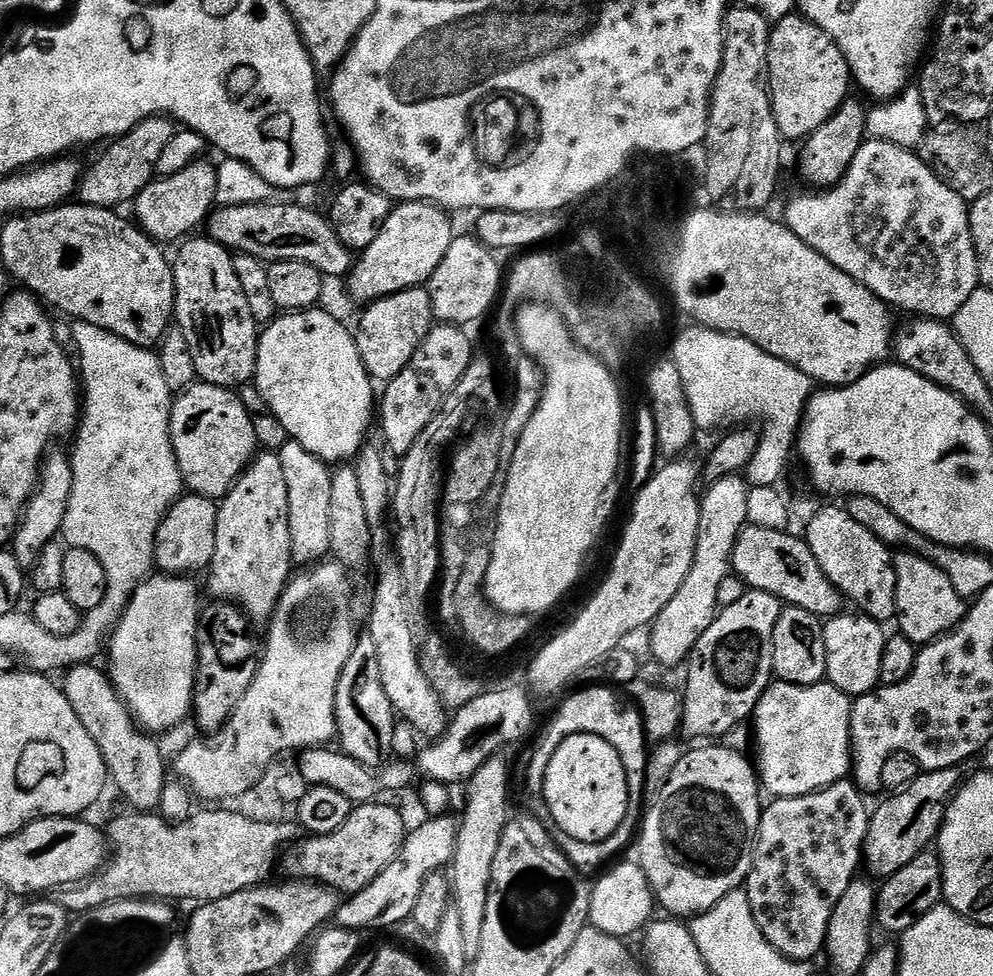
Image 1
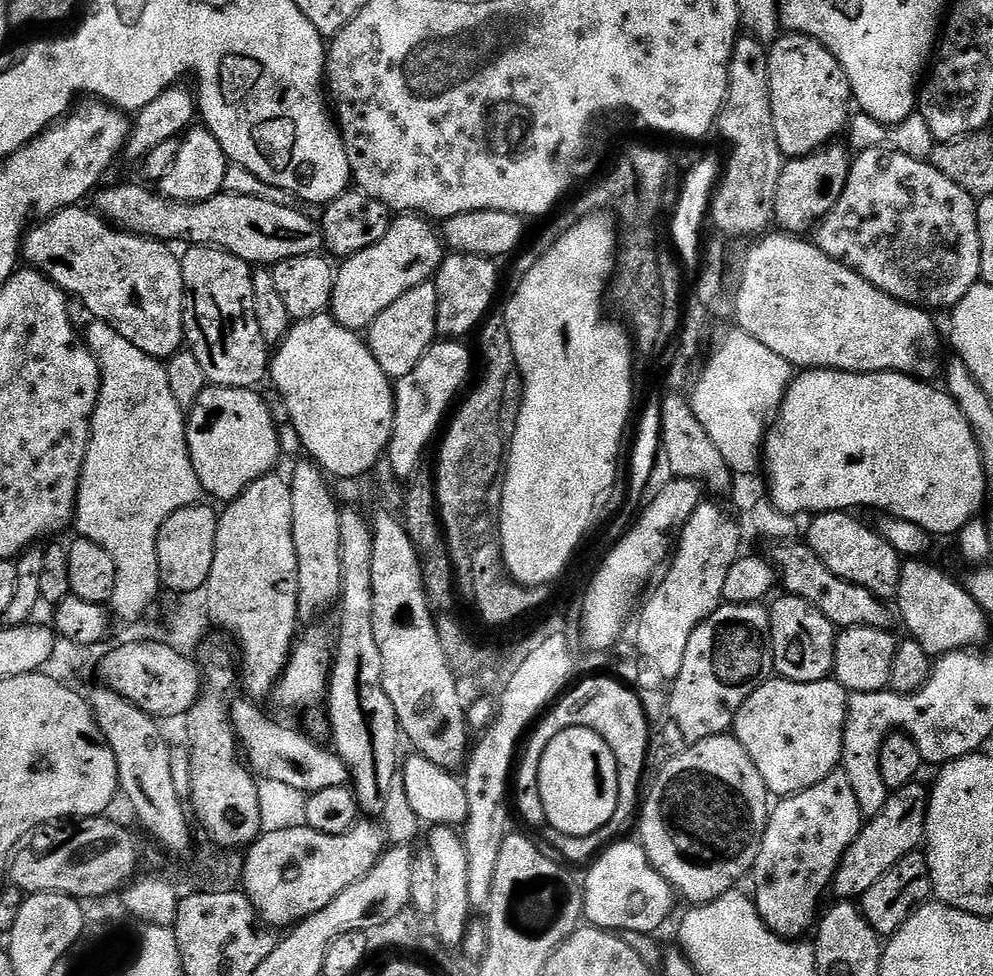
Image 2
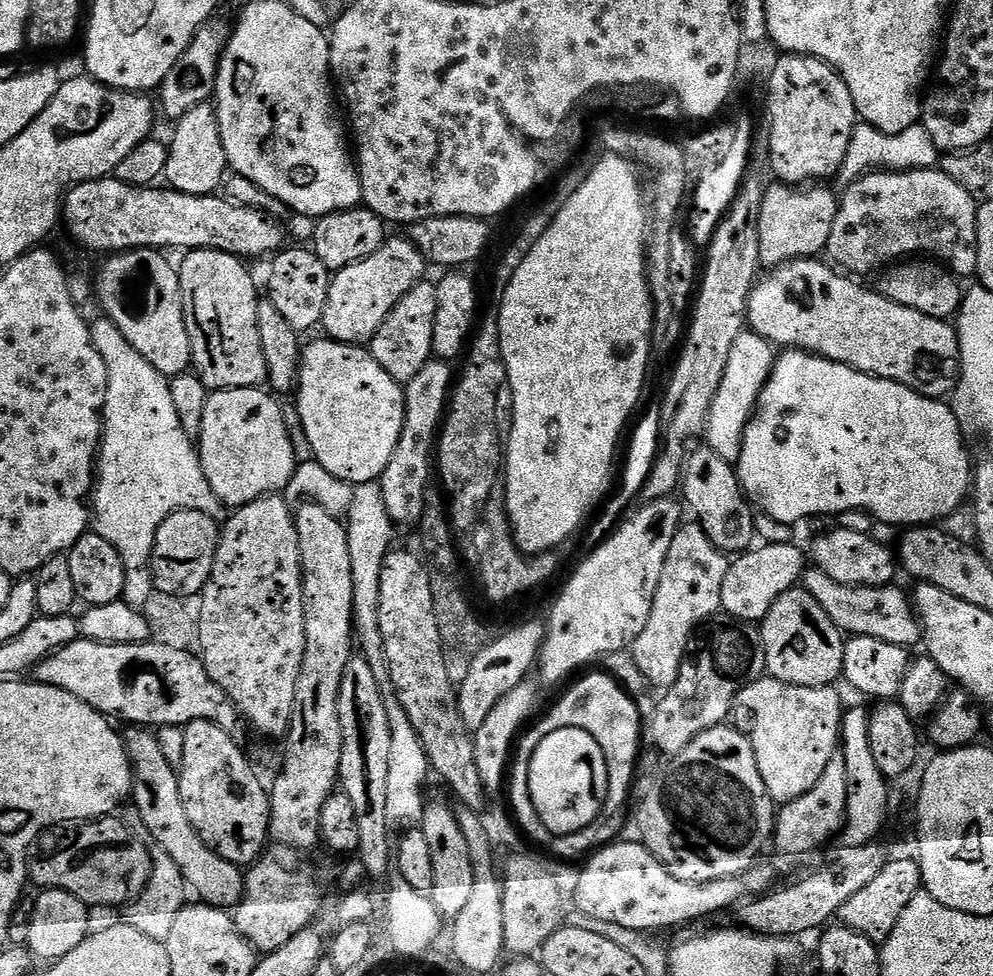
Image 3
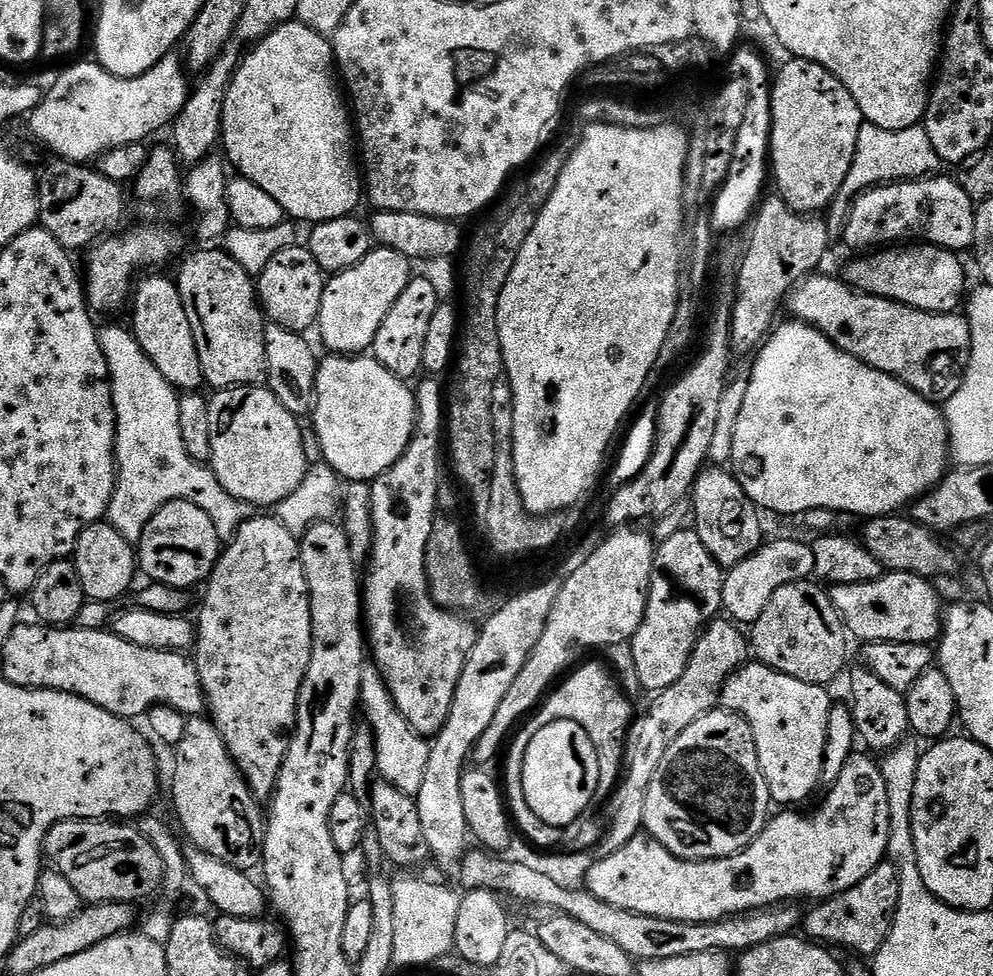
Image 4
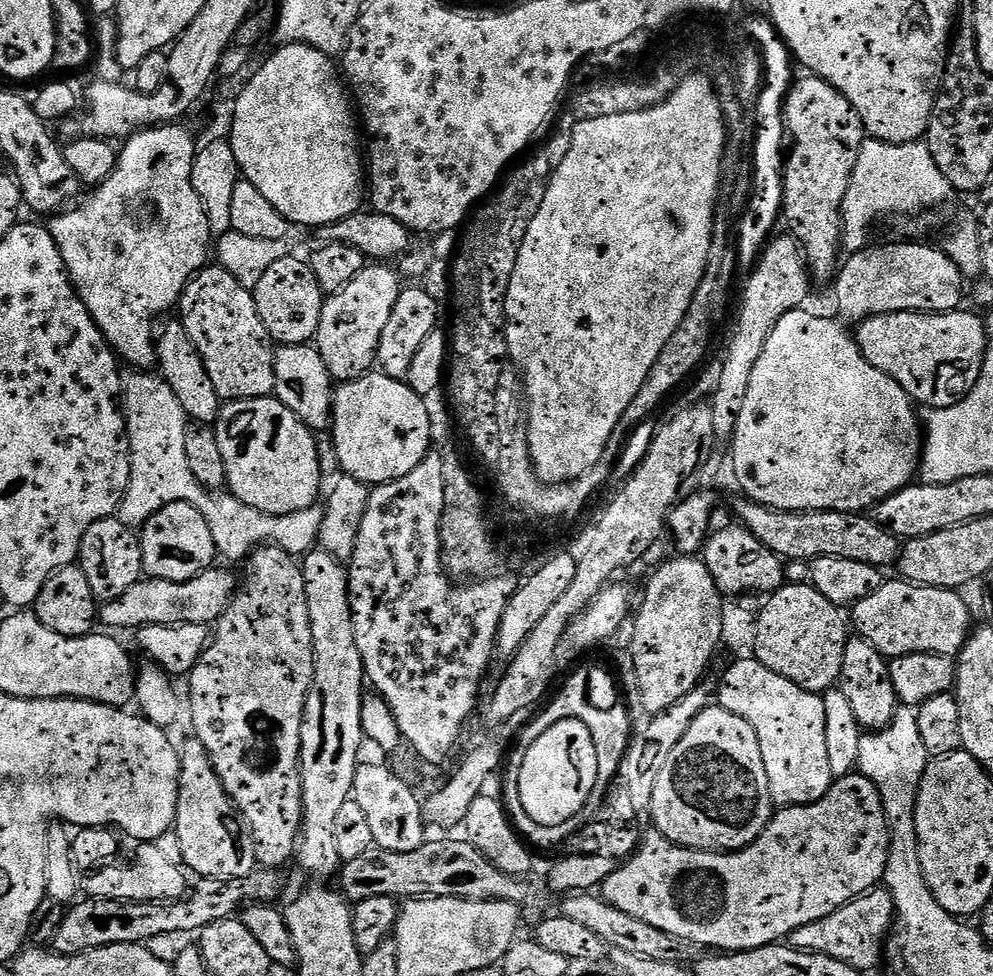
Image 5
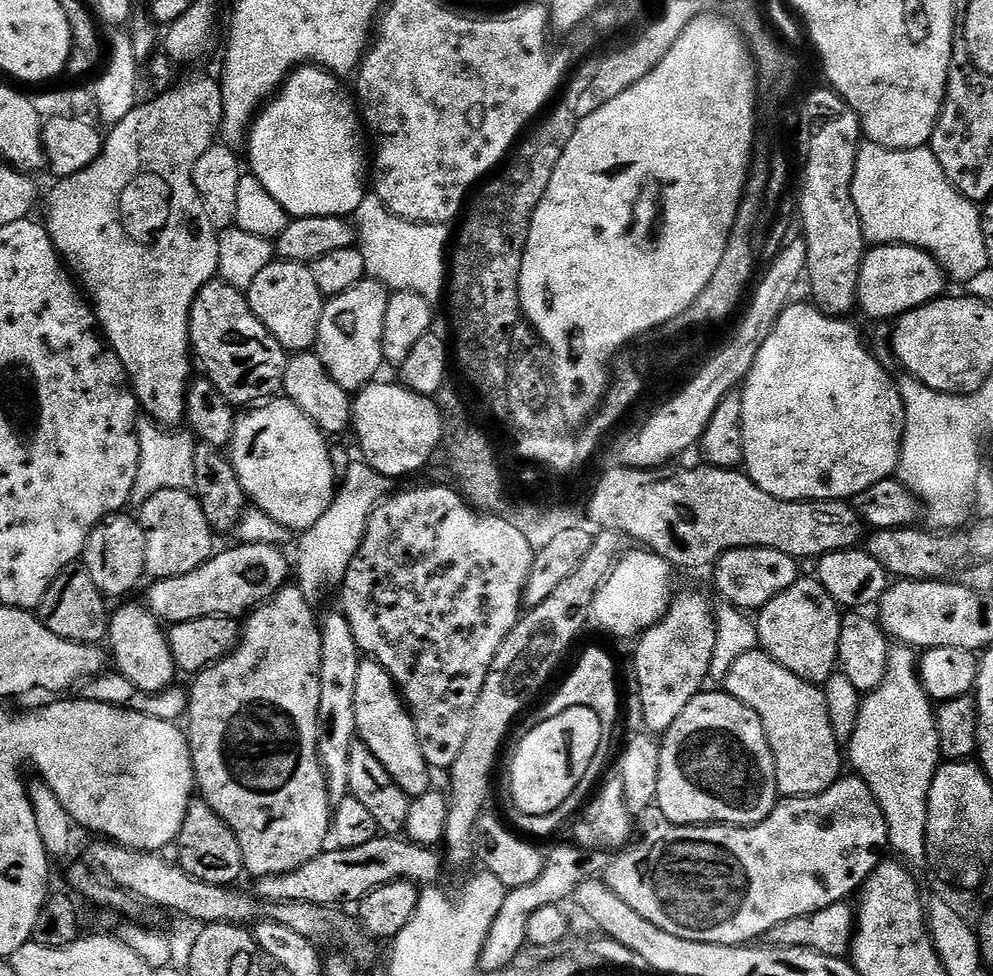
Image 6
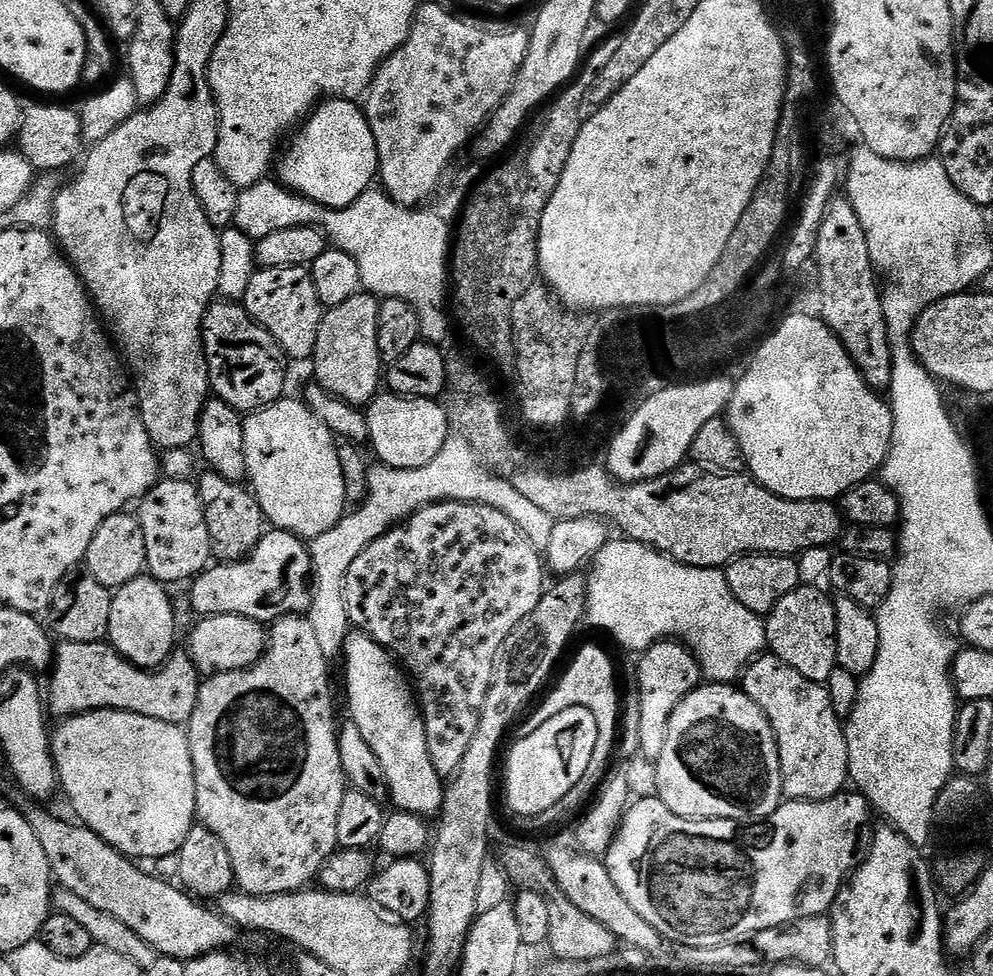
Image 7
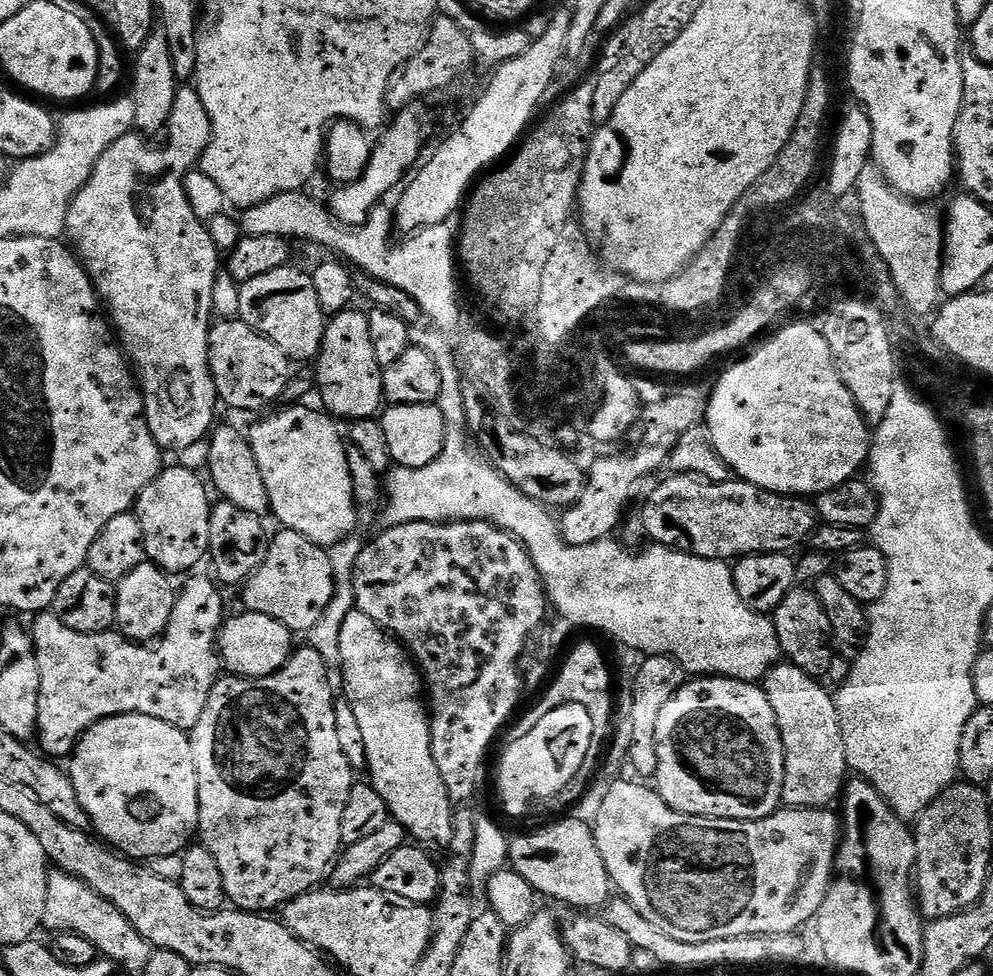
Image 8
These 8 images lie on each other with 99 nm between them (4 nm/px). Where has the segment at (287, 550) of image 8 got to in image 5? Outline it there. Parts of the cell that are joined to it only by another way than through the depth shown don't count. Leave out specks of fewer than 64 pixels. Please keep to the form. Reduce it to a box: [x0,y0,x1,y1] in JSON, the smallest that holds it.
[98,566,238,630]

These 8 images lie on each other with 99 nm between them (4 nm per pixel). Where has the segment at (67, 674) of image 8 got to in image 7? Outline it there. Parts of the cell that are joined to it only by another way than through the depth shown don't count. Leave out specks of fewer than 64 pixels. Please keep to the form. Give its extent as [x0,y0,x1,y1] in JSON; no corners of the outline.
[46,640,202,726]

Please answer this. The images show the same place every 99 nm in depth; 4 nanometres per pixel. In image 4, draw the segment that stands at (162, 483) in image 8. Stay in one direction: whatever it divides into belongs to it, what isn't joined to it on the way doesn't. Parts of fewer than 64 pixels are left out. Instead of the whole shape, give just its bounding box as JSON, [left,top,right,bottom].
[138,500,222,590]

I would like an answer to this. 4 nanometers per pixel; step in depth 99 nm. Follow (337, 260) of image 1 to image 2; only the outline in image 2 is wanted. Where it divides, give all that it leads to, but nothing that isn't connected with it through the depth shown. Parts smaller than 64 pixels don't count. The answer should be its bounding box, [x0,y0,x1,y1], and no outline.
[94,184,325,266]

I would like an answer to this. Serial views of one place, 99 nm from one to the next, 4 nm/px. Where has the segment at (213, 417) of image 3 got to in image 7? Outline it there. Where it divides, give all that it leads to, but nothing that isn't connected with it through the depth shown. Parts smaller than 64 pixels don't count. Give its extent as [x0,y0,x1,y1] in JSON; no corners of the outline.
[244,398,348,542]

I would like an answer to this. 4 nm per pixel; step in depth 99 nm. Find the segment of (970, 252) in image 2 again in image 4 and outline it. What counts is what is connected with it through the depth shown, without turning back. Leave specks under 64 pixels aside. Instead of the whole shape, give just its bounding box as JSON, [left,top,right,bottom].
[844,174,976,254]

